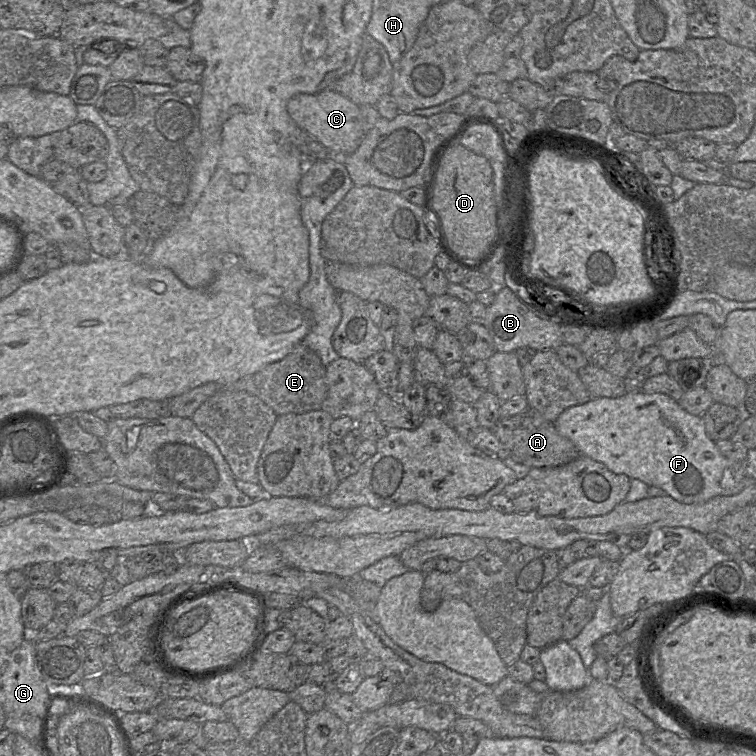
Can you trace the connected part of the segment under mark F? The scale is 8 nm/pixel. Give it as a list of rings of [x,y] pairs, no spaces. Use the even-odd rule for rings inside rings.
[[[627,391],[618,397],[591,397],[589,401],[566,408],[554,421],[558,432],[570,439],[579,449],[581,455],[588,456],[596,461],[602,462],[614,473],[626,474],[629,478],[639,479],[648,486],[657,486],[667,492],[675,500],[686,503],[702,503],[716,496],[731,496],[739,493],[748,485],[748,468],[746,462],[736,462],[721,454],[715,441],[710,439],[706,433],[702,415],[694,415],[682,408],[678,401],[663,393],[646,393],[640,391]]]

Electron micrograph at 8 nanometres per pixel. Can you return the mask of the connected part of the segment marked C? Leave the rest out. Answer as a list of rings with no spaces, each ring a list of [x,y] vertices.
[[[325,89],[316,94],[296,94],[288,100],[286,108],[296,126],[318,140],[332,156],[351,154],[365,136],[359,106],[333,89]]]

